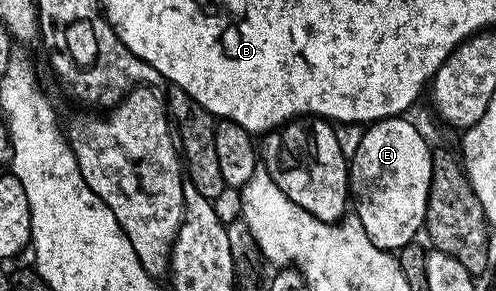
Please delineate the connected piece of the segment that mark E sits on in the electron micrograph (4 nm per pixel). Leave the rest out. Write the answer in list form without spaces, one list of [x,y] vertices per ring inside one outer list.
[[[408,117],[378,119],[363,128],[364,136],[358,151],[350,160],[350,195],[354,200],[354,214],[361,219],[366,236],[380,250],[399,252],[400,248],[413,242],[416,234],[424,231],[426,205],[432,184],[432,152],[424,135],[408,120]]]

